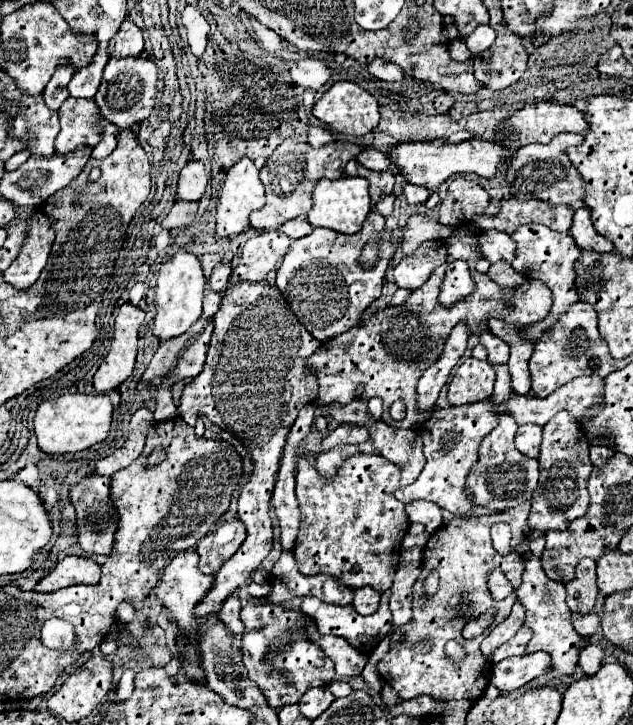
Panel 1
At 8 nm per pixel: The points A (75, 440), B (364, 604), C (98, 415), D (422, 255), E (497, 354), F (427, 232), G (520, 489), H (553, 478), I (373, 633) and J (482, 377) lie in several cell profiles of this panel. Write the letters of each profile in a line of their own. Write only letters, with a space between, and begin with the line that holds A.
A C
B
D
E
F
G
H
I
J

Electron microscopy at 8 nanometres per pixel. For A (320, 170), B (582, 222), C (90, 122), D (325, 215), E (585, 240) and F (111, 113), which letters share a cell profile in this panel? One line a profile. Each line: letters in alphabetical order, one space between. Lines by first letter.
A
B E
C
D
F

